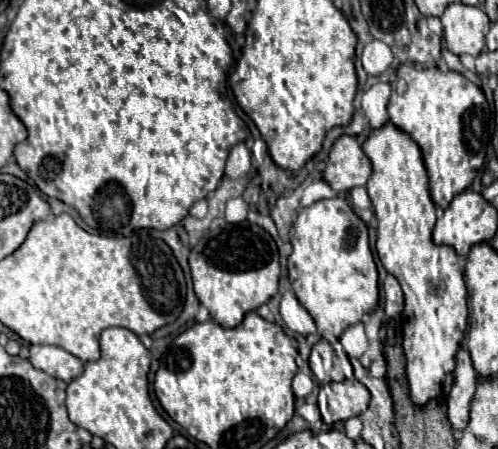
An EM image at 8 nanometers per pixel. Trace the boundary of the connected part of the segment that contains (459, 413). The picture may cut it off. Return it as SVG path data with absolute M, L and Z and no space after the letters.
M462 347L456 357L456 371L454 371L454 387L448 395L448 419L452 429L464 429L470 421L470 403L476 393L478 375L472 367L468 351Z

